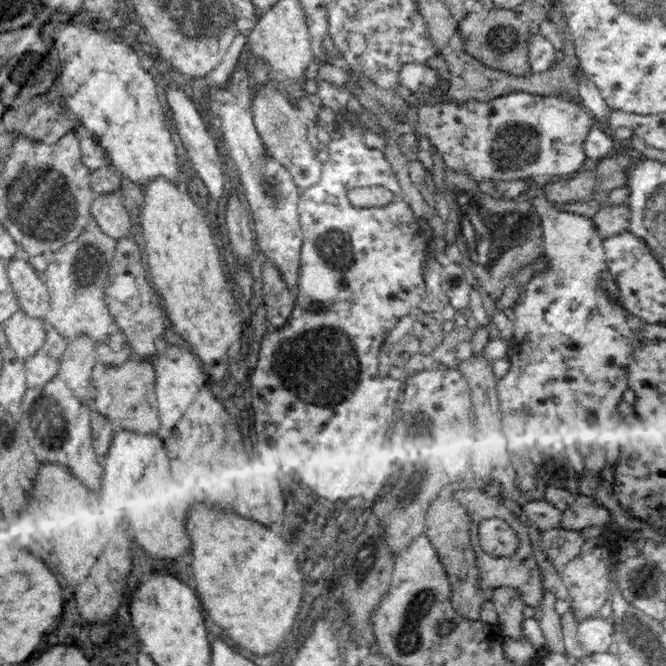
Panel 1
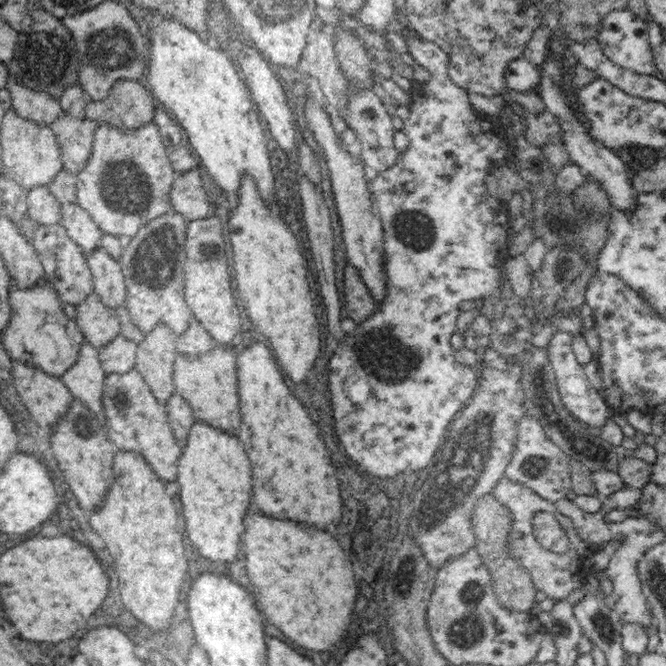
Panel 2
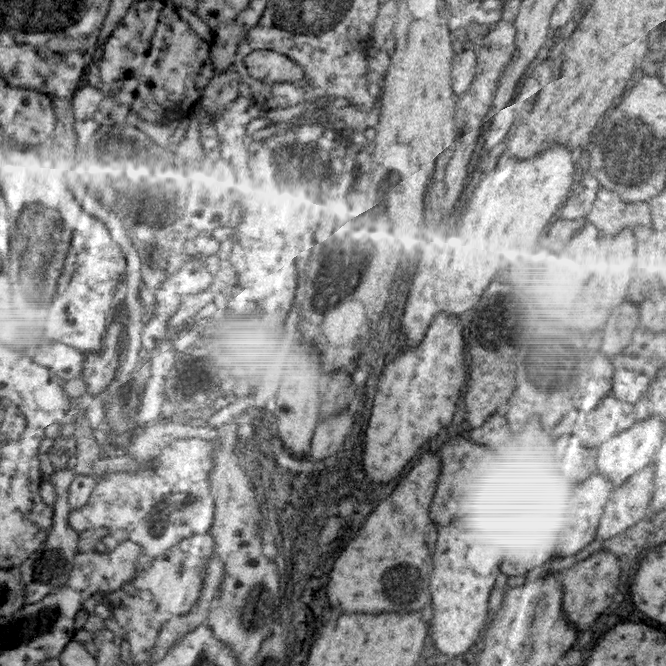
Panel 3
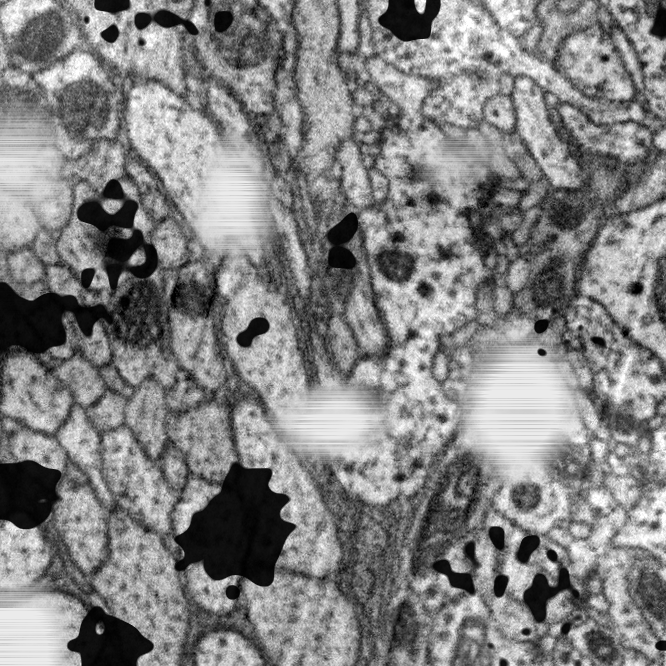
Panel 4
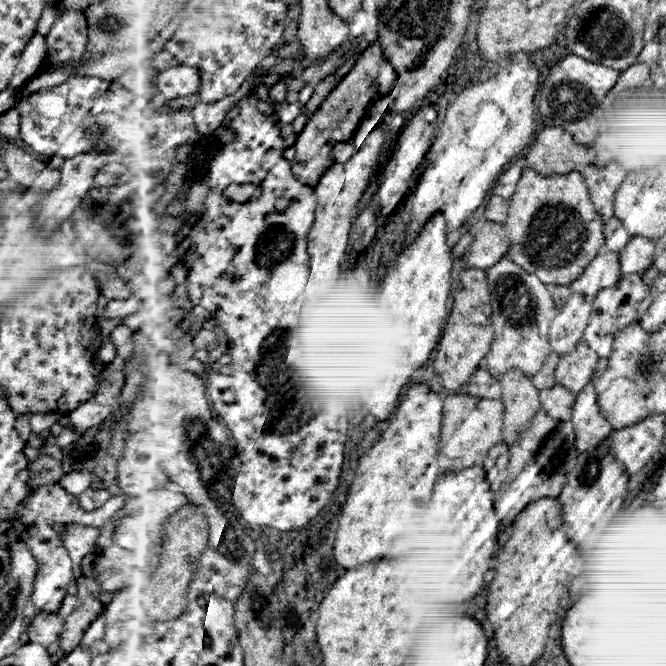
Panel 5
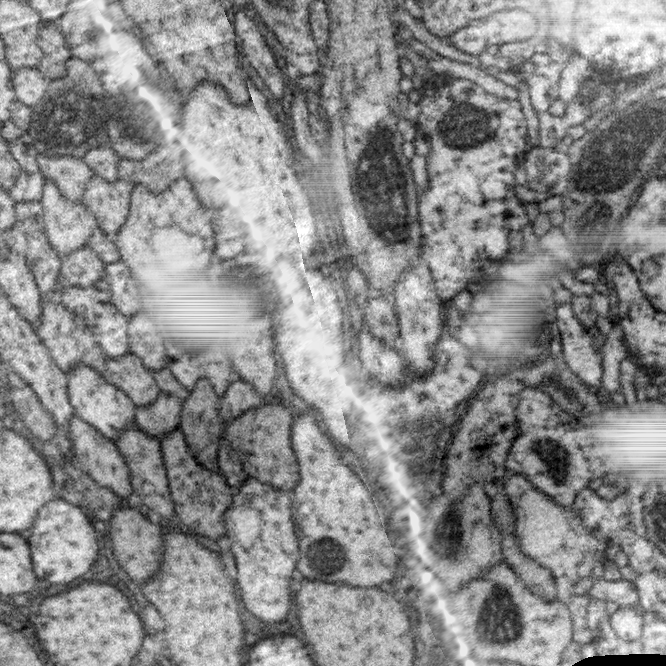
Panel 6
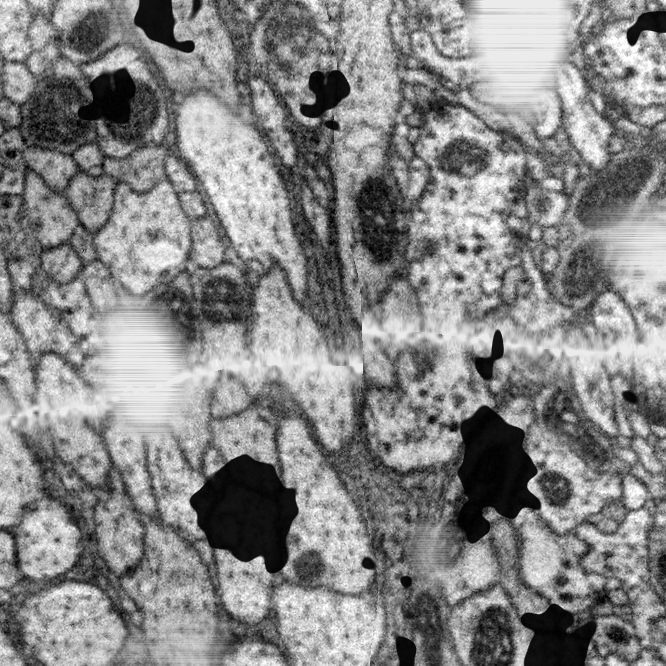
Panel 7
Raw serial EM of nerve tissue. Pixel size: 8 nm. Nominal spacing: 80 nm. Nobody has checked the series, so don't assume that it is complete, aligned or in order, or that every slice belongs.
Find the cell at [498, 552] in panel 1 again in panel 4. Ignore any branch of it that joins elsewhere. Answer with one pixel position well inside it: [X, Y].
[596, 557]

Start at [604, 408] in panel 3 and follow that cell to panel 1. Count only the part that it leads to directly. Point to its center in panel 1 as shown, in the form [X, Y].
[26, 335]

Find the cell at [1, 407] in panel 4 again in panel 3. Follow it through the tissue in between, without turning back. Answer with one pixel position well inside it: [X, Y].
[623, 455]

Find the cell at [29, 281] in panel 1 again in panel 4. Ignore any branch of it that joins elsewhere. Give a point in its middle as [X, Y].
[93, 342]

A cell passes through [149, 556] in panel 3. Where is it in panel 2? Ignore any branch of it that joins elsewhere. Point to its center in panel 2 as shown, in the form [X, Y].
[539, 463]

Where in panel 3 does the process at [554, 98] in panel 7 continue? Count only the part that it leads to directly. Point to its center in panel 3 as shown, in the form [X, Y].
[231, 127]

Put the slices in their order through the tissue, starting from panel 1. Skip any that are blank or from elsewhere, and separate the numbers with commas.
1, 5, 2, 4, 7, 6, 3

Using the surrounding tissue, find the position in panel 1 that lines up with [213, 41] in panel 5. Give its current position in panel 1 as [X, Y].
[394, 43]

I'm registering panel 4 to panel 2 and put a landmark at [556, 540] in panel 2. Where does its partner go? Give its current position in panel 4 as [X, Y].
[553, 568]

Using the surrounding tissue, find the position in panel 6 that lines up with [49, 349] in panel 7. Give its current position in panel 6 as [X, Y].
[73, 348]

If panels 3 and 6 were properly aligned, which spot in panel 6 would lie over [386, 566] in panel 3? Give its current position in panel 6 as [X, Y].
[343, 543]

